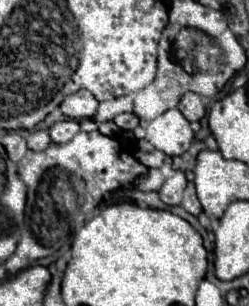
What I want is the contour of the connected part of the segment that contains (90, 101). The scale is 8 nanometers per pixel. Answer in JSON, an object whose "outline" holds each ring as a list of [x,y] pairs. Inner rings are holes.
{"outline":[[[78,90],[74,94],[68,94],[68,98],[64,98],[58,108],[68,118],[84,120],[84,118],[92,118],[92,114],[98,108],[98,100],[88,90]]]}

